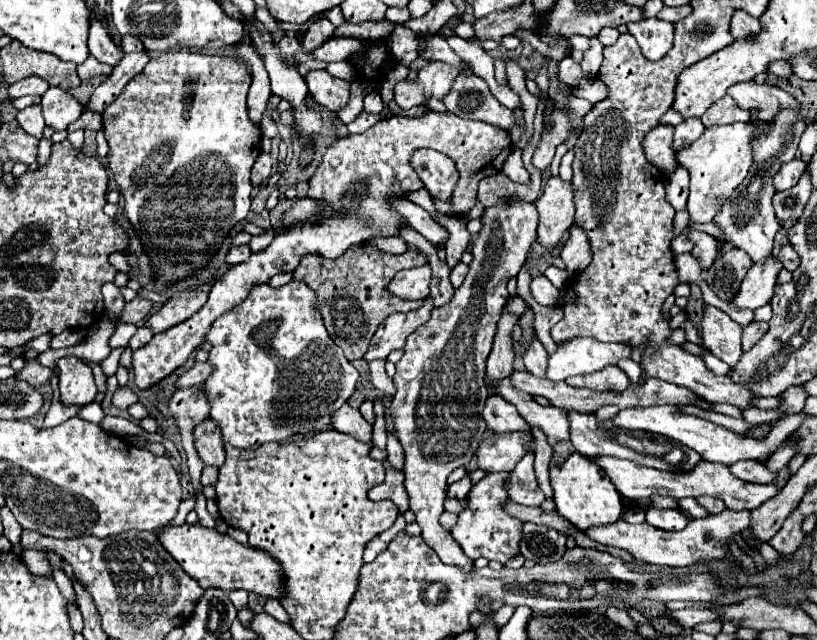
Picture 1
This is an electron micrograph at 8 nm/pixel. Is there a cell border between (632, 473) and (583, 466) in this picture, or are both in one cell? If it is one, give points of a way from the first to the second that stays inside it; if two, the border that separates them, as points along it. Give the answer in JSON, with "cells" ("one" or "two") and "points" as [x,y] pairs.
{"cells":"two","points":[[594,458],[599,467],[603,468],[604,474],[607,474],[608,478],[611,479],[616,490],[622,495],[622,498]]}

